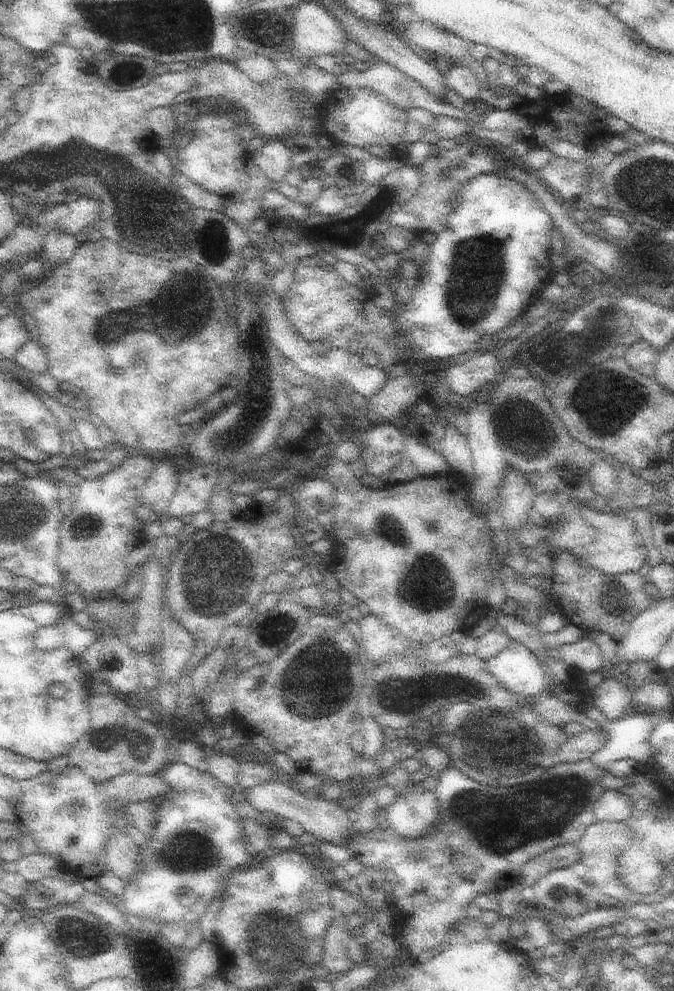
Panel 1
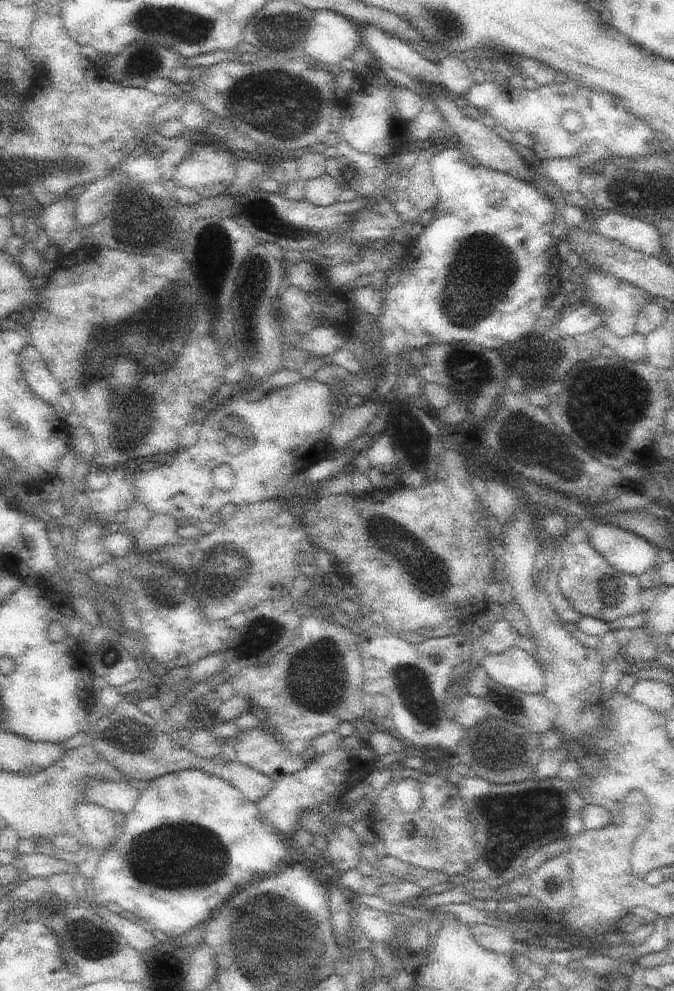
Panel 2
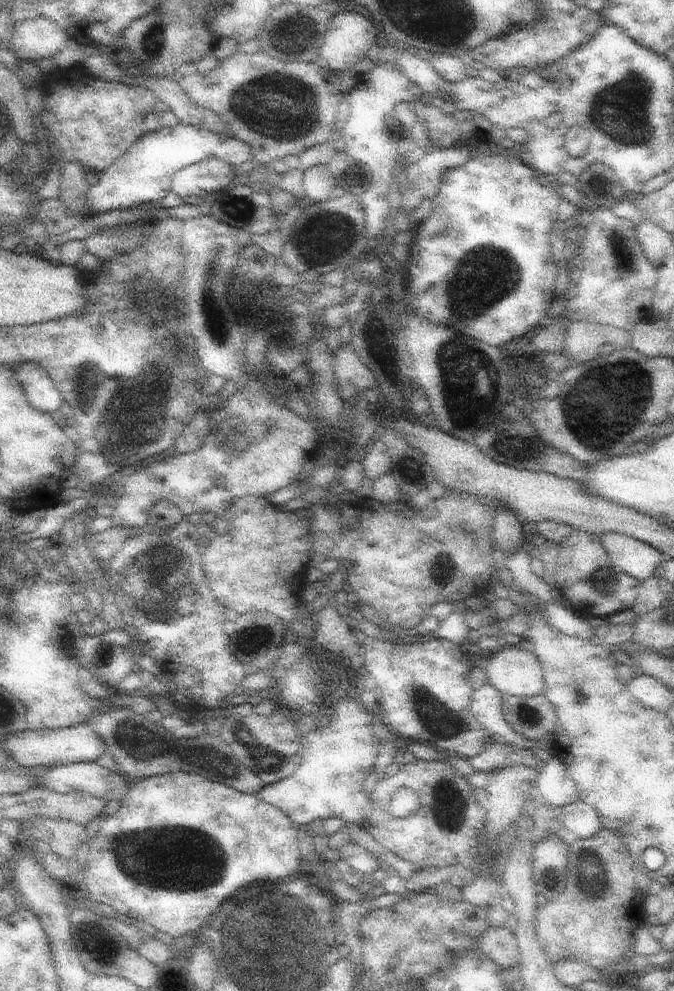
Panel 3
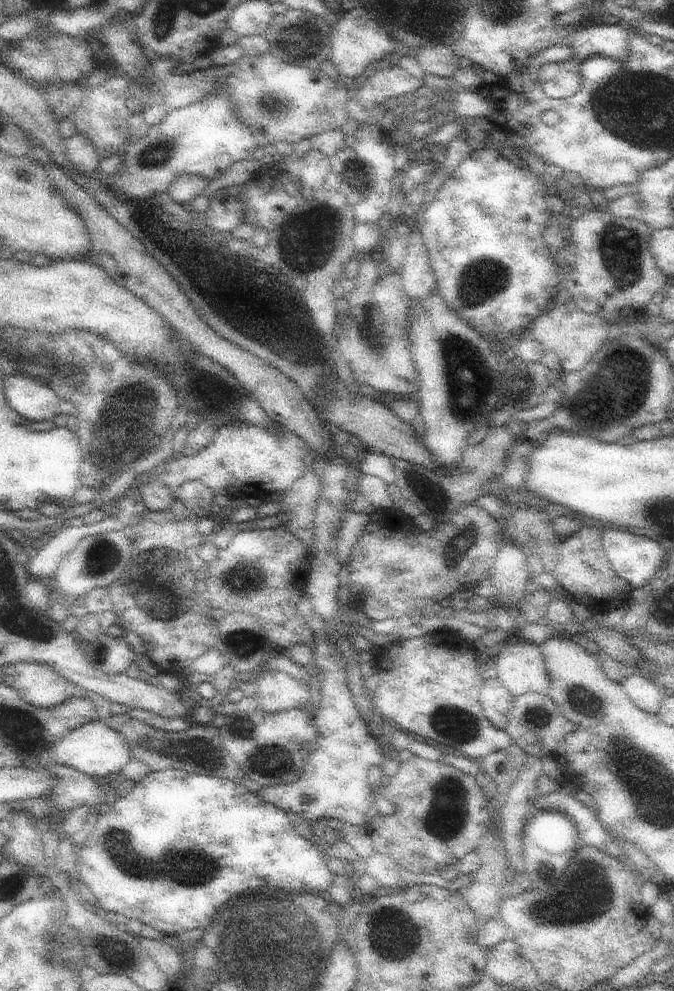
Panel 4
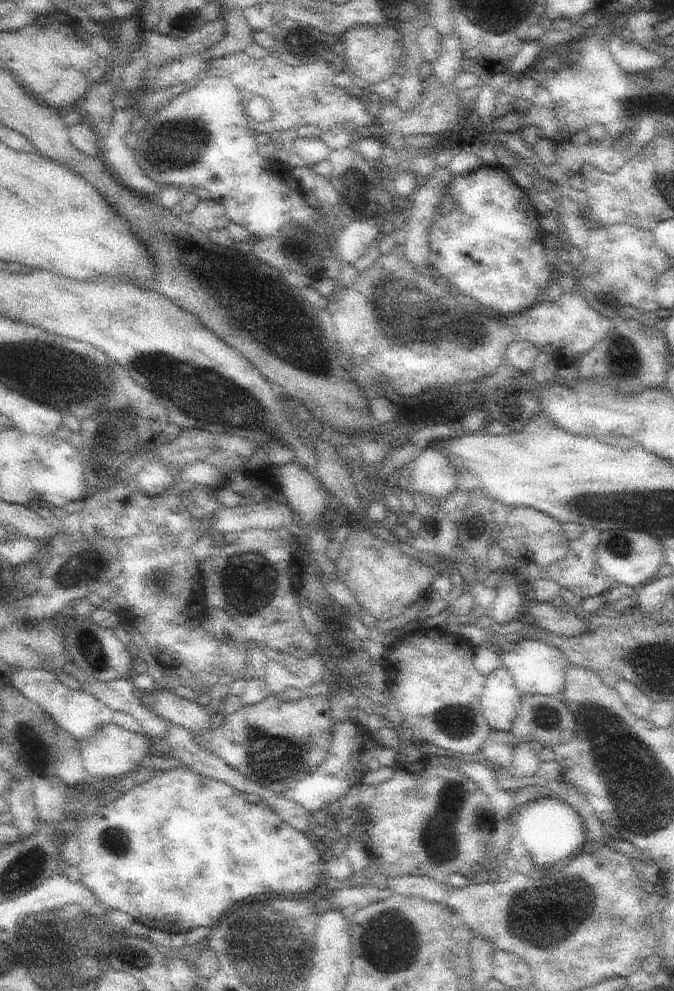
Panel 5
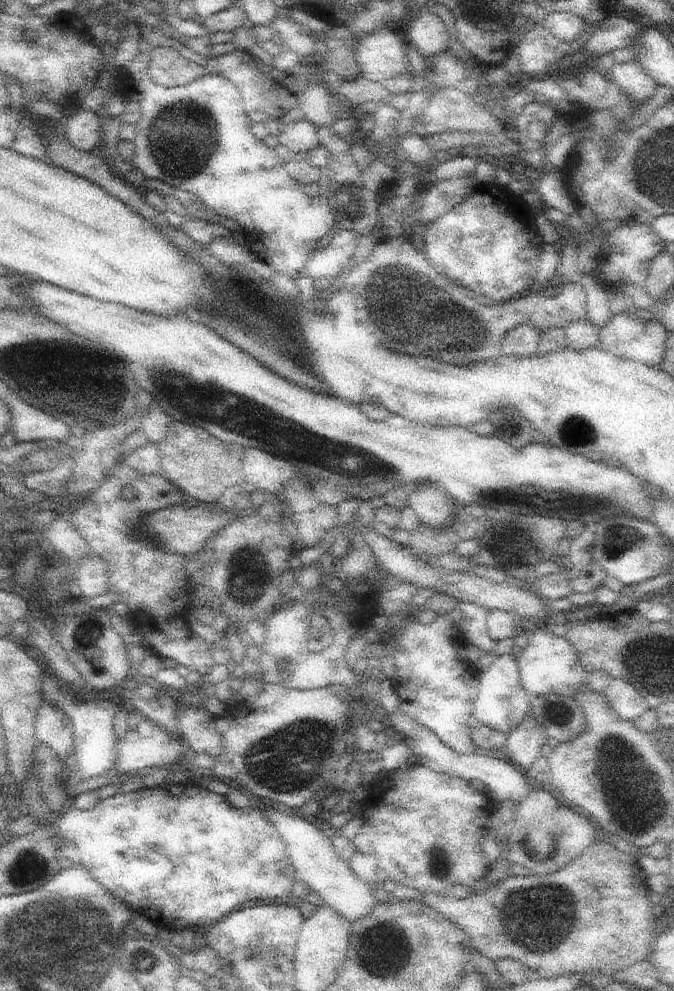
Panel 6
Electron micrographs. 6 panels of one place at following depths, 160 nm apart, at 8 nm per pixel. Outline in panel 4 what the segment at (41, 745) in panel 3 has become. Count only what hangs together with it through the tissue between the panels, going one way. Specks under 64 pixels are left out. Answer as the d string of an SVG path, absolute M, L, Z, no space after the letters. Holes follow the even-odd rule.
M102 719L88 722L68 734L64 734L64 738L58 744L54 744L52 758L54 758L56 765L68 764L75 770L80 770L83 774L94 778L122 773L122 769L130 760L133 760L132 750L128 746L126 738L120 736L116 730L112 730Z

